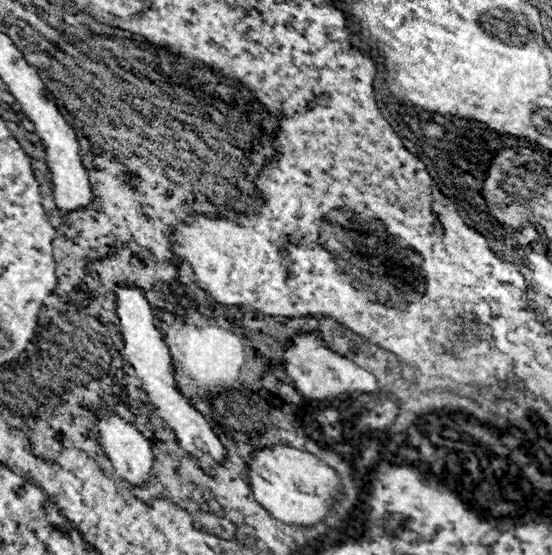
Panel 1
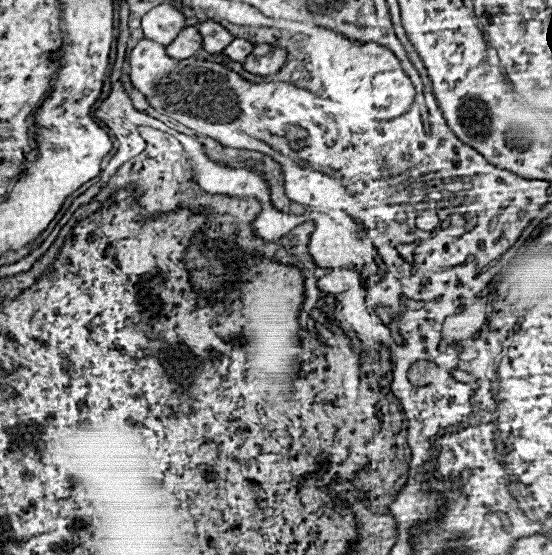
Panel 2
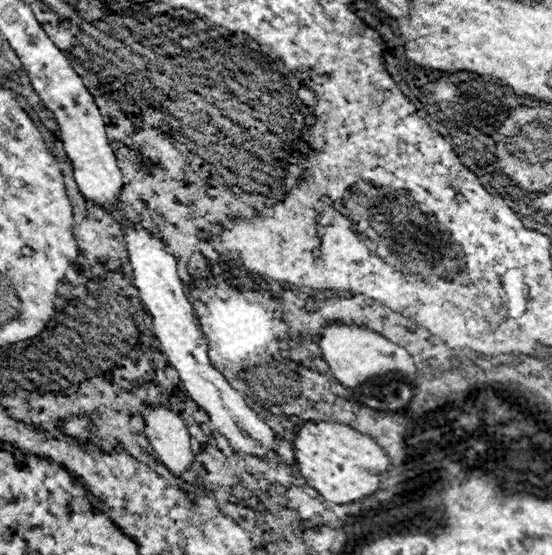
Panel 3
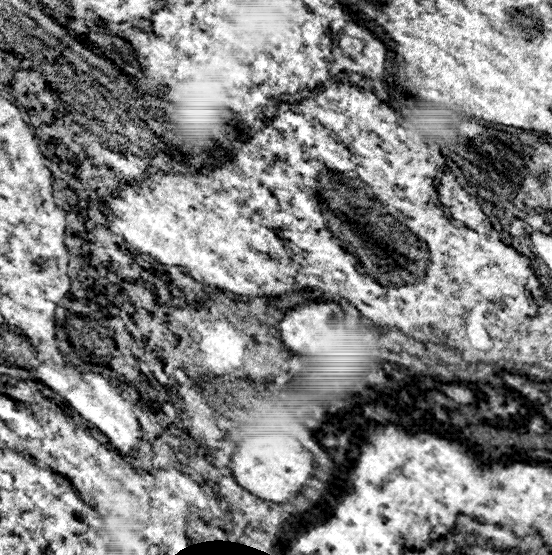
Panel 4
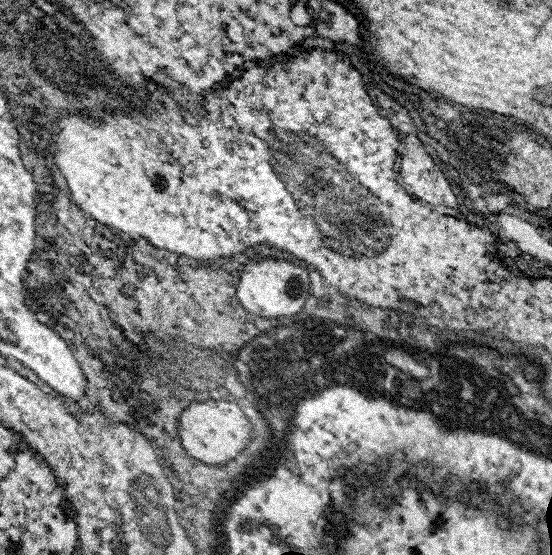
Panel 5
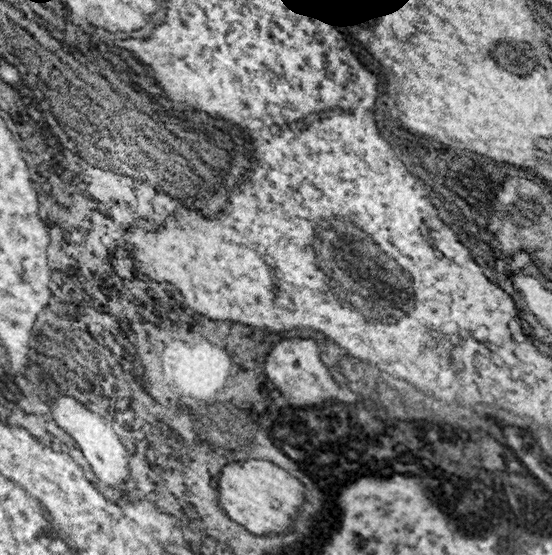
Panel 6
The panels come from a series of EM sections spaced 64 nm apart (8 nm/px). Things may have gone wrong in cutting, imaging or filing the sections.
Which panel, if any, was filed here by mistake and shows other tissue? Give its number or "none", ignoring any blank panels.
2

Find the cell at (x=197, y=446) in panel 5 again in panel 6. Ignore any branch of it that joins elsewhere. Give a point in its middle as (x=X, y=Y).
(x=264, y=498)

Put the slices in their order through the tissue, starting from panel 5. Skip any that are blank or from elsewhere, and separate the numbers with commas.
5, 4, 6, 1, 3

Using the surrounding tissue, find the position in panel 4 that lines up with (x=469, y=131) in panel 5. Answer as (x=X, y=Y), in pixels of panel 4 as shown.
(x=501, y=152)

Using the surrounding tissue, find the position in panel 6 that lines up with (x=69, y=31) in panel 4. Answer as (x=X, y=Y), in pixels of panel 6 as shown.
(x=64, y=47)

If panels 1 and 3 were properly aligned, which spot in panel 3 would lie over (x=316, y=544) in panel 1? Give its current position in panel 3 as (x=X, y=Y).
(x=350, y=514)

